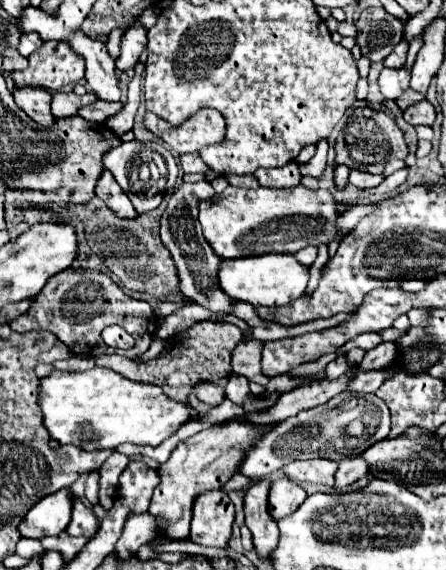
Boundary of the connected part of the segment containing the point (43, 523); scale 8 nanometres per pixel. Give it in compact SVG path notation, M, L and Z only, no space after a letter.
M57 491L57 495L49 495L49 499L41 499L25 519L19 523L21 537L43 539L47 535L59 535L65 531L71 515L71 493Z

